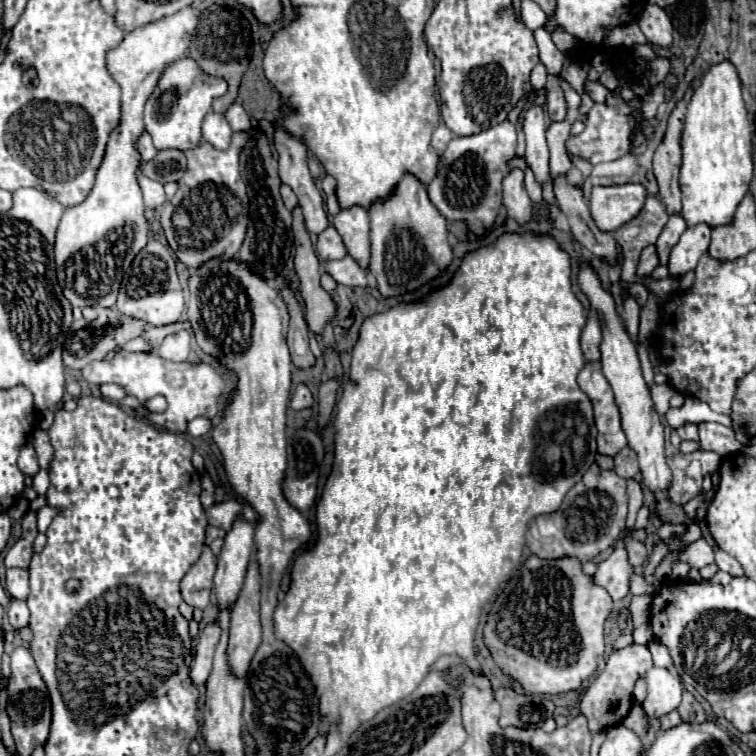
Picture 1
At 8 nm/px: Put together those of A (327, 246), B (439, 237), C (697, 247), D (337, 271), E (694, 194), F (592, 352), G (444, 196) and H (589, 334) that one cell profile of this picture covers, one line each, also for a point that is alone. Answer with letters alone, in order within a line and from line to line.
A
B
C
D
E
F H
G

